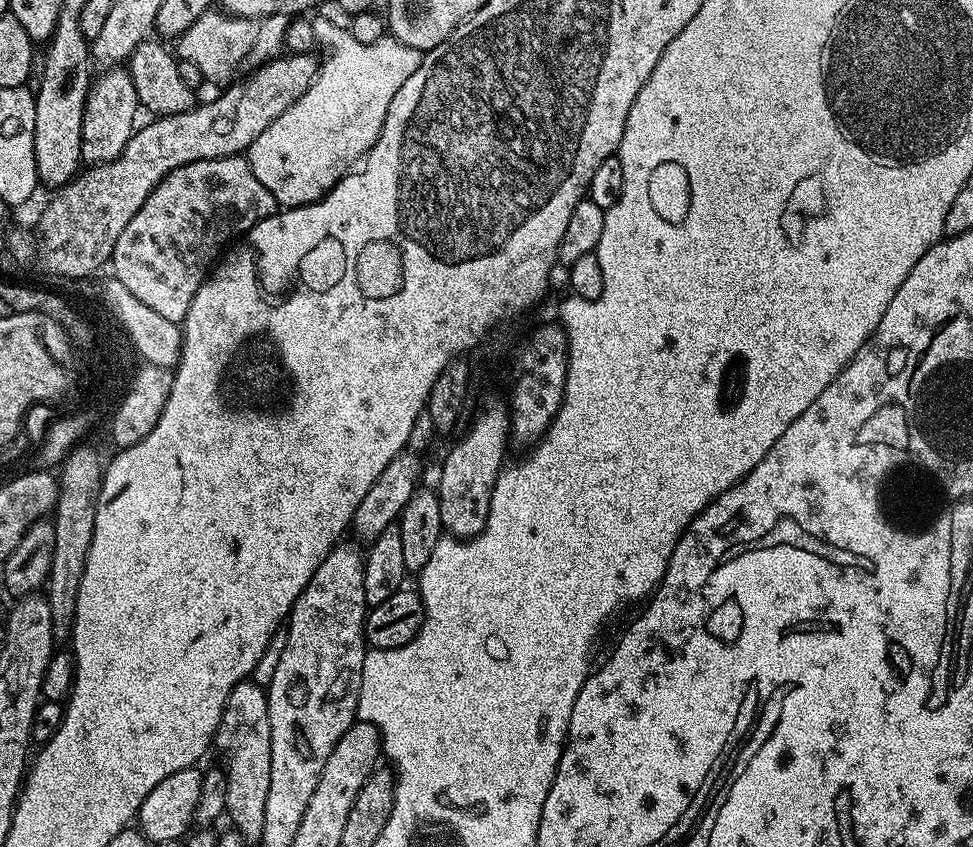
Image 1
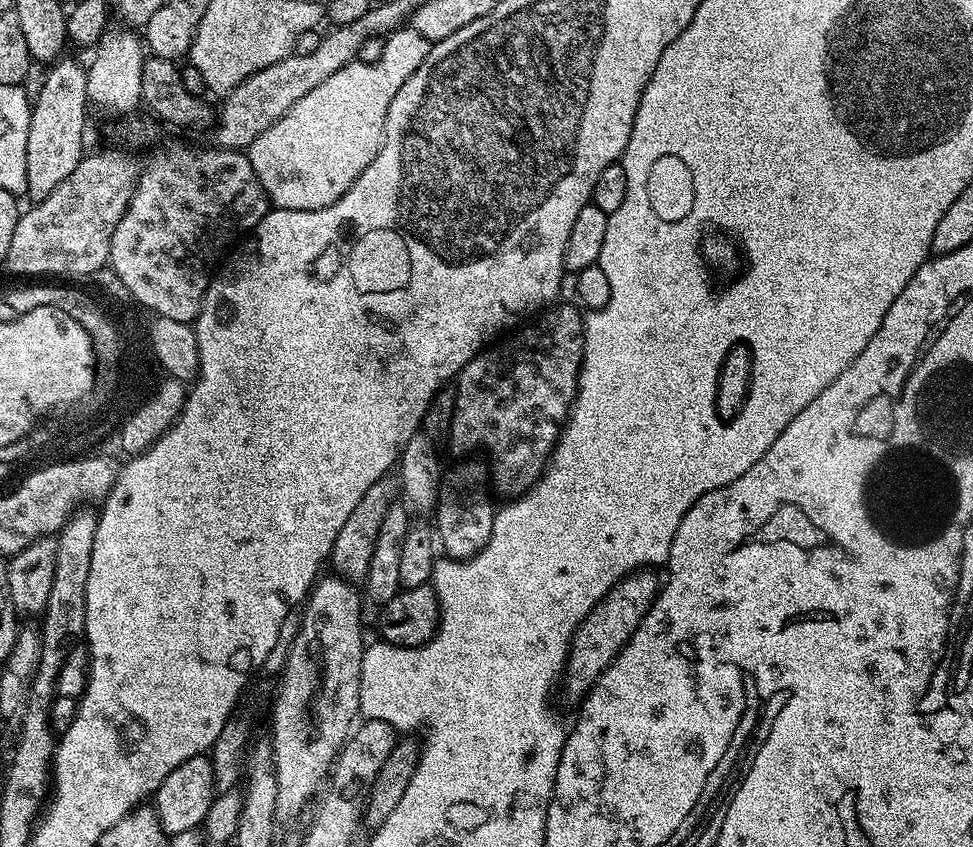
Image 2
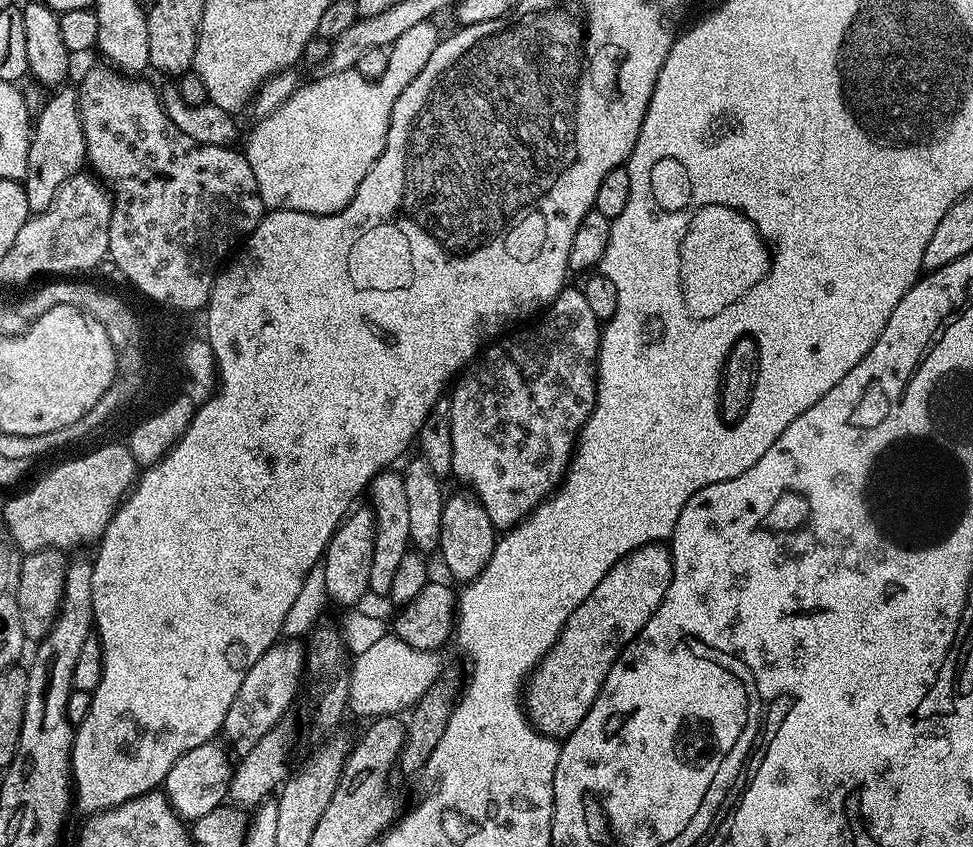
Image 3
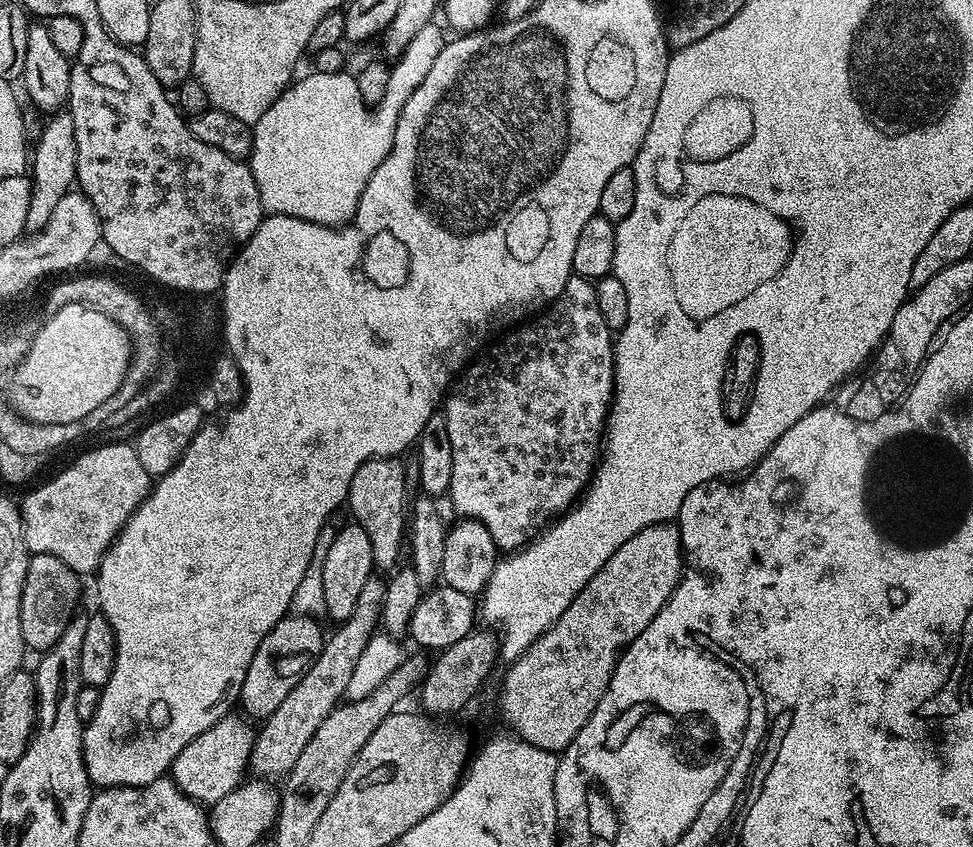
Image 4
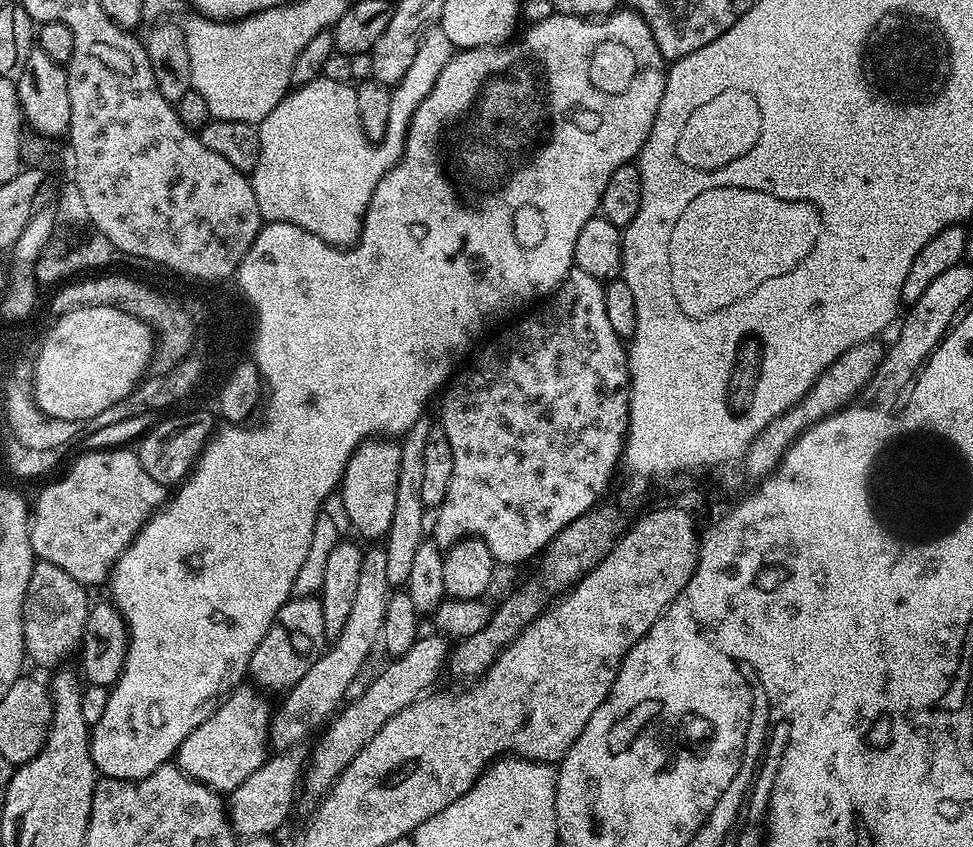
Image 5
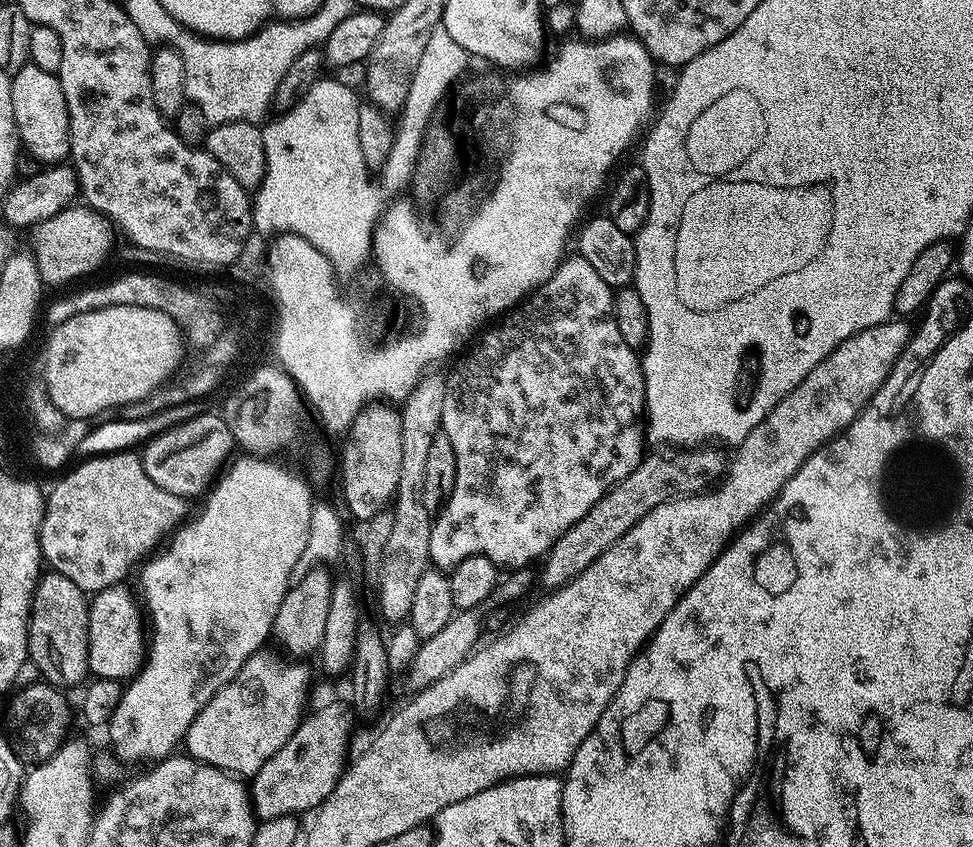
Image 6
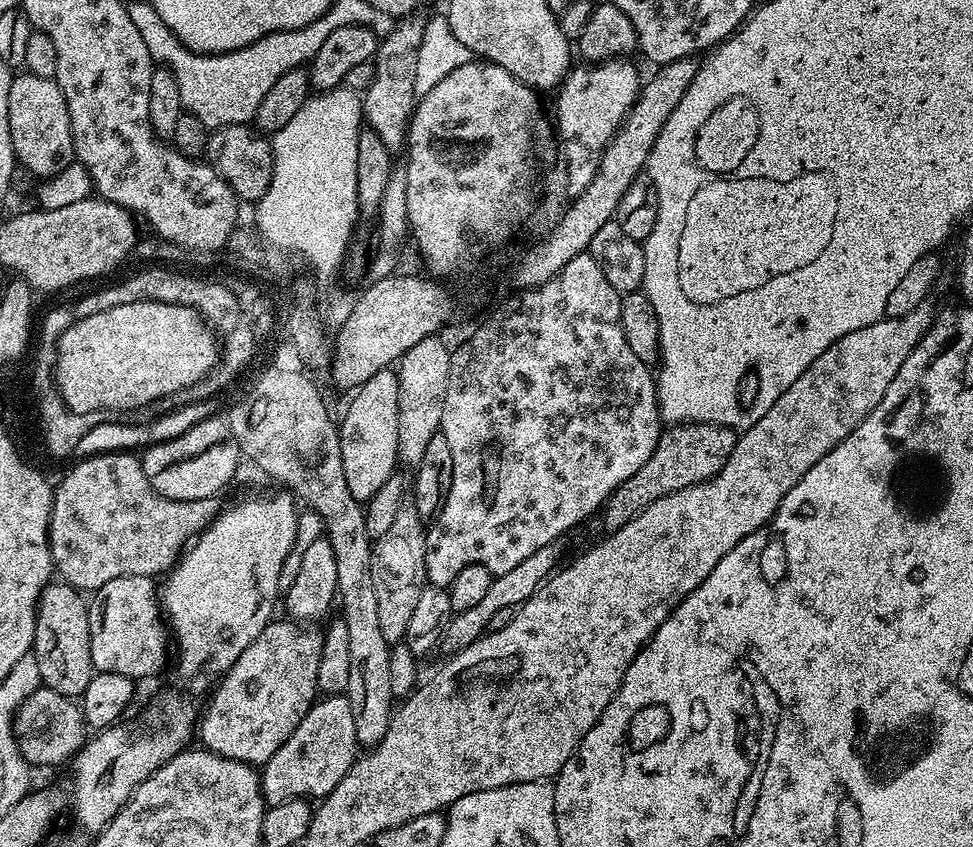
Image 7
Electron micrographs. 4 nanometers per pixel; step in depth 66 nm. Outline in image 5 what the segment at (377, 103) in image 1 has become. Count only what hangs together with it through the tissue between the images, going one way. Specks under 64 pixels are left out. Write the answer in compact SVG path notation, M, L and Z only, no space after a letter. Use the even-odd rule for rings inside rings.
M433 26L424 33L424 40L418 46L418 54L414 54L414 62L410 70L401 78L398 87L391 93L390 116L388 133L380 143L372 143L363 133L362 123L358 118L358 105L356 89L351 83L342 81L330 81L326 79L311 80L309 84L299 85L295 90L289 91L287 96L266 114L266 118L260 125L260 153L258 154L258 166L251 173L254 198L258 198L258 210L261 217L268 222L290 222L294 226L302 226L310 234L322 238L327 244L333 246L352 246L360 237L360 227L364 224L364 215L368 209L370 198L382 182L383 176L388 174L391 168L400 160L396 152L402 152L400 136L406 138L407 130L404 124L410 126L408 112L412 111L412 104L416 100L422 102L420 96L426 98L424 92L430 94L428 84L434 86L432 76L438 78L442 74L442 66L450 62L454 55L454 49L450 38L439 26Z

